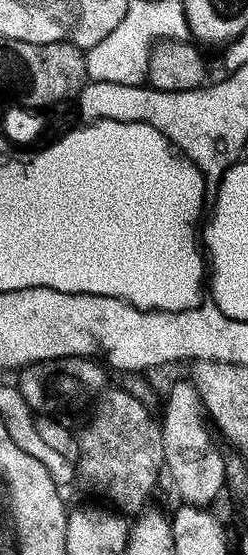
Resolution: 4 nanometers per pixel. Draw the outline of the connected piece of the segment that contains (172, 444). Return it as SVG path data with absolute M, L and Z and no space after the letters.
M192 380L177 381L170 387L165 397L165 419L163 417L159 424L167 477L173 480L178 495L182 497L180 500L187 505L212 506L212 501L225 489L224 452L217 446L218 438L207 420L205 405Z

